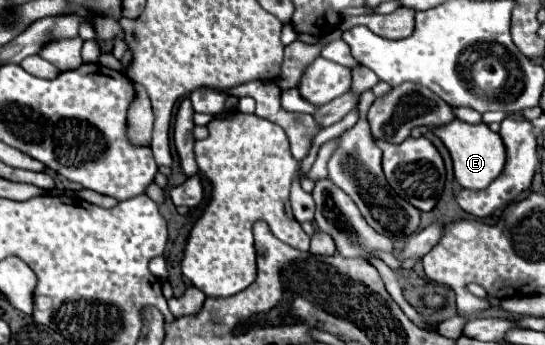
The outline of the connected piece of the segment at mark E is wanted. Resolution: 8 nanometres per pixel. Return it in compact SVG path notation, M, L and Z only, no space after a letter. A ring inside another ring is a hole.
M452 119L450 123L434 127L432 131L436 137L442 139L446 149L450 151L454 161L454 175L462 187L474 191L484 189L502 173L502 167L506 163L506 149L500 135L490 131L486 123L466 123L460 119Z

